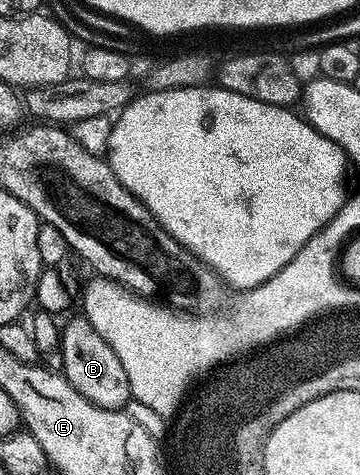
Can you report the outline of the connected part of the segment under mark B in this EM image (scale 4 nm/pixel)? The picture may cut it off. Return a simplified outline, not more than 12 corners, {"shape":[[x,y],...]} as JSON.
{"shape":[[77,315],[60,337],[62,376],[103,409],[132,400],[110,343]]}

